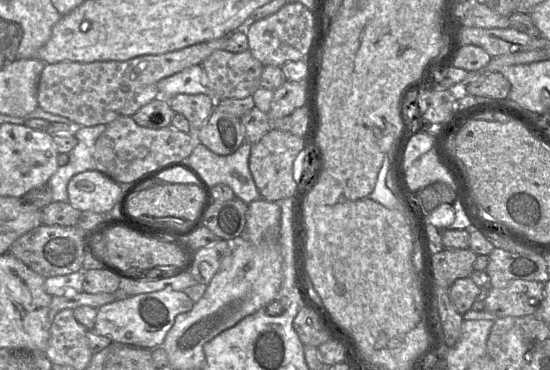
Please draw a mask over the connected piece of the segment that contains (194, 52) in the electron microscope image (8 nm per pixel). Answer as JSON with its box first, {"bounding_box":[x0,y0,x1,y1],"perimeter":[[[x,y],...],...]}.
{"bounding_box":[37,36,228,126],"perimeter":[[[228,36],[195,44],[180,50],[160,55],[144,55],[127,61],[97,61],[91,63],[58,62],[45,64],[39,78],[37,102],[45,112],[69,119],[80,126],[107,125],[121,116],[131,116],[141,107],[159,97],[157,84],[160,80],[176,74],[193,65],[201,64],[216,50],[225,50]]]}

